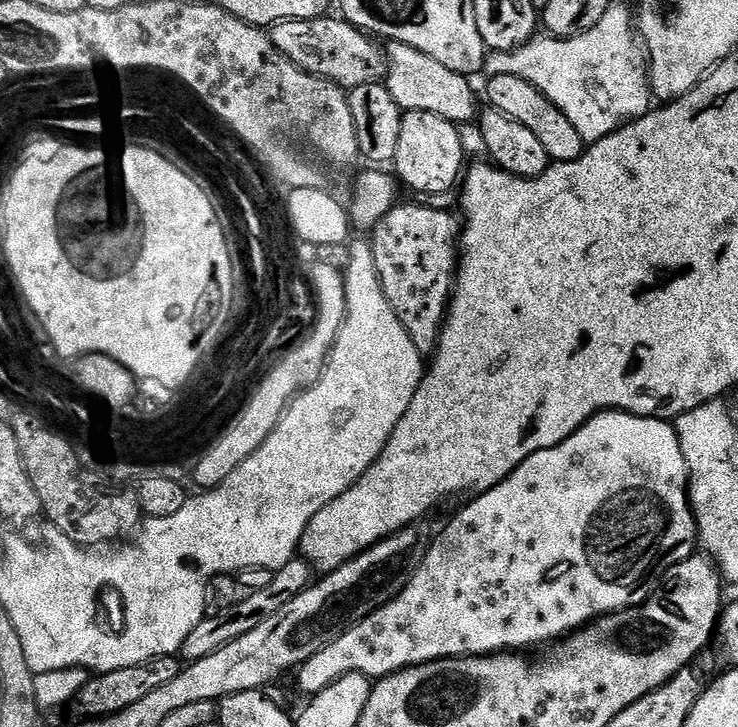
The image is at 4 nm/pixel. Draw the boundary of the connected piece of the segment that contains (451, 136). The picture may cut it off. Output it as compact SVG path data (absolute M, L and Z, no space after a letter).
M404 112L402 130L398 134L398 150L394 161L394 172L399 183L416 192L429 192L436 196L457 187L465 171L464 144L460 141L461 129L451 120L438 114L425 112Z

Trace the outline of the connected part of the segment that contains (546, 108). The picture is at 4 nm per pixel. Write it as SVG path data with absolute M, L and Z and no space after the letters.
M488 76L486 82L488 82L487 103L493 108L502 110L502 114L506 114L514 122L522 122L522 126L527 126L537 136L538 142L542 142L549 161L577 160L584 153L586 147L584 139L582 134L578 134L578 130L574 130L570 118L566 118L566 114L562 114L562 110L558 110L558 106L554 106L554 102L546 98L546 94L530 86L530 82L513 76Z

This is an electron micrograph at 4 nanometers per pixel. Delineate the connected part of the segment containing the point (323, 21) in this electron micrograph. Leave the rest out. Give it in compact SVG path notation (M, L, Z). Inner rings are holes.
M326 15L319 16L317 20L278 22L272 25L270 35L274 46L278 46L294 66L306 70L306 74L326 78L339 88L351 90L363 84L383 81L388 70L385 49L369 33L361 32L347 20L332 19L331 15Z

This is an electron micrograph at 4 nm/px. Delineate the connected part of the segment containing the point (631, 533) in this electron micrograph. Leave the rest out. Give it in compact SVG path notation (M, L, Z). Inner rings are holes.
M600 412L596 416L590 417L583 426L581 426L574 434L570 434L570 438L566 438L558 446L554 446L550 450L538 450L534 454L530 454L530 458L526 458L526 462L522 462L522 466L514 469L501 484L494 486L490 490L479 493L444 529L440 532L440 537L431 541L430 547L424 553L424 561L418 566L418 570L410 578L410 582L403 590L396 595L393 600L387 600L377 612L372 612L360 624L355 624L350 630L346 630L334 642L330 642L322 650L318 650L318 654L314 654L314 658L310 658L305 664L300 665L298 675L300 675L300 688L307 694L315 694L326 690L326 686L330 686L338 678L342 678L346 674L354 674L361 672L369 678L379 678L389 676L395 672L401 672L404 668L412 668L416 664L425 664L426 662L434 662L442 658L454 658L455 656L490 656L493 654L512 654L517 650L528 650L524 648L532 648L535 644L544 644L543 646L551 645L553 642L559 642L565 636L572 635L573 632L584 627L585 624L591 624L592 621L599 616L608 616L611 612L621 612L623 608L636 608L639 604L644 604L651 598L652 593L657 591L660 586L660 581L664 579L664 575L671 570L678 562L689 560L690 557L697 551L698 537L696 534L696 519L692 513L692 503L688 500L688 467L686 466L686 458L682 458L682 446L678 442L678 434L675 427L669 421L658 420L655 416L632 416L629 412Z

